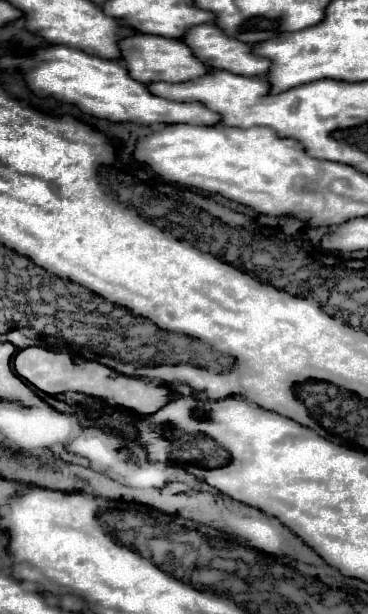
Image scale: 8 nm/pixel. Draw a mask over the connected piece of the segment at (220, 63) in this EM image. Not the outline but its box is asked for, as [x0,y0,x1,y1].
[184,24,268,76]

